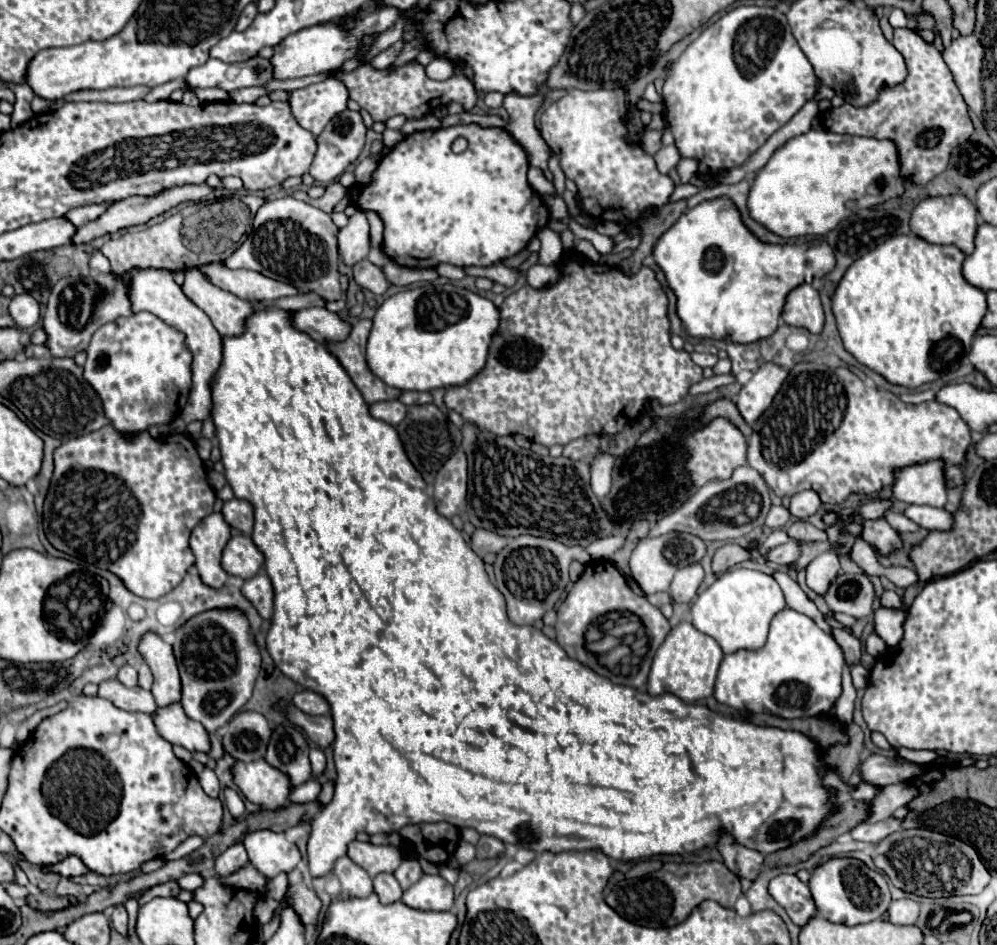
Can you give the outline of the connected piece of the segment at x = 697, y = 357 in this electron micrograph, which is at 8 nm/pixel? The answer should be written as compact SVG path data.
M693 351L693 353L691 353L691 357L693 357L693 361L695 361L699 367L715 367L715 363L719 361L719 357L717 357L717 355L697 353L697 351Z

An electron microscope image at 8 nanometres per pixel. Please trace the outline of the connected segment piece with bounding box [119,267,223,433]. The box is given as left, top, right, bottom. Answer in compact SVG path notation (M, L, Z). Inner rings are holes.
M133 267L129 273L119 275L119 279L123 279L127 283L127 295L131 299L131 309L135 313L149 311L149 313L161 317L165 323L177 327L179 331L185 333L187 345L193 351L193 385L191 385L189 401L187 401L183 413L171 424L171 431L173 433L184 433L189 423L195 421L195 419L203 421L211 413L209 381L211 381L211 375L215 375L215 371L217 371L217 367L221 363L221 357L223 357L221 343L219 343L221 335L213 327L211 319L193 301L189 301L185 297L181 287L173 281L173 273L171 271L159 271L159 269L151 269L151 267L149 269Z

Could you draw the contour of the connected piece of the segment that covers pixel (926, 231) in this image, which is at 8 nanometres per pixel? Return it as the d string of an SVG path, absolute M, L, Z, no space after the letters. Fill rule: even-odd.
M963 195L927 197L927 199L919 201L919 205L913 209L909 227L917 237L925 239L927 243L955 245L965 255L971 255L973 249L975 249L973 237L975 237L975 231L977 231L977 207Z

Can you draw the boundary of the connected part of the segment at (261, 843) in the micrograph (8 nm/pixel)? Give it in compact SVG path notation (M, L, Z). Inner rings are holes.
M269 829L247 833L243 845L253 867L269 879L273 879L281 871L289 873L301 861L297 845L287 841L283 833L275 833Z

